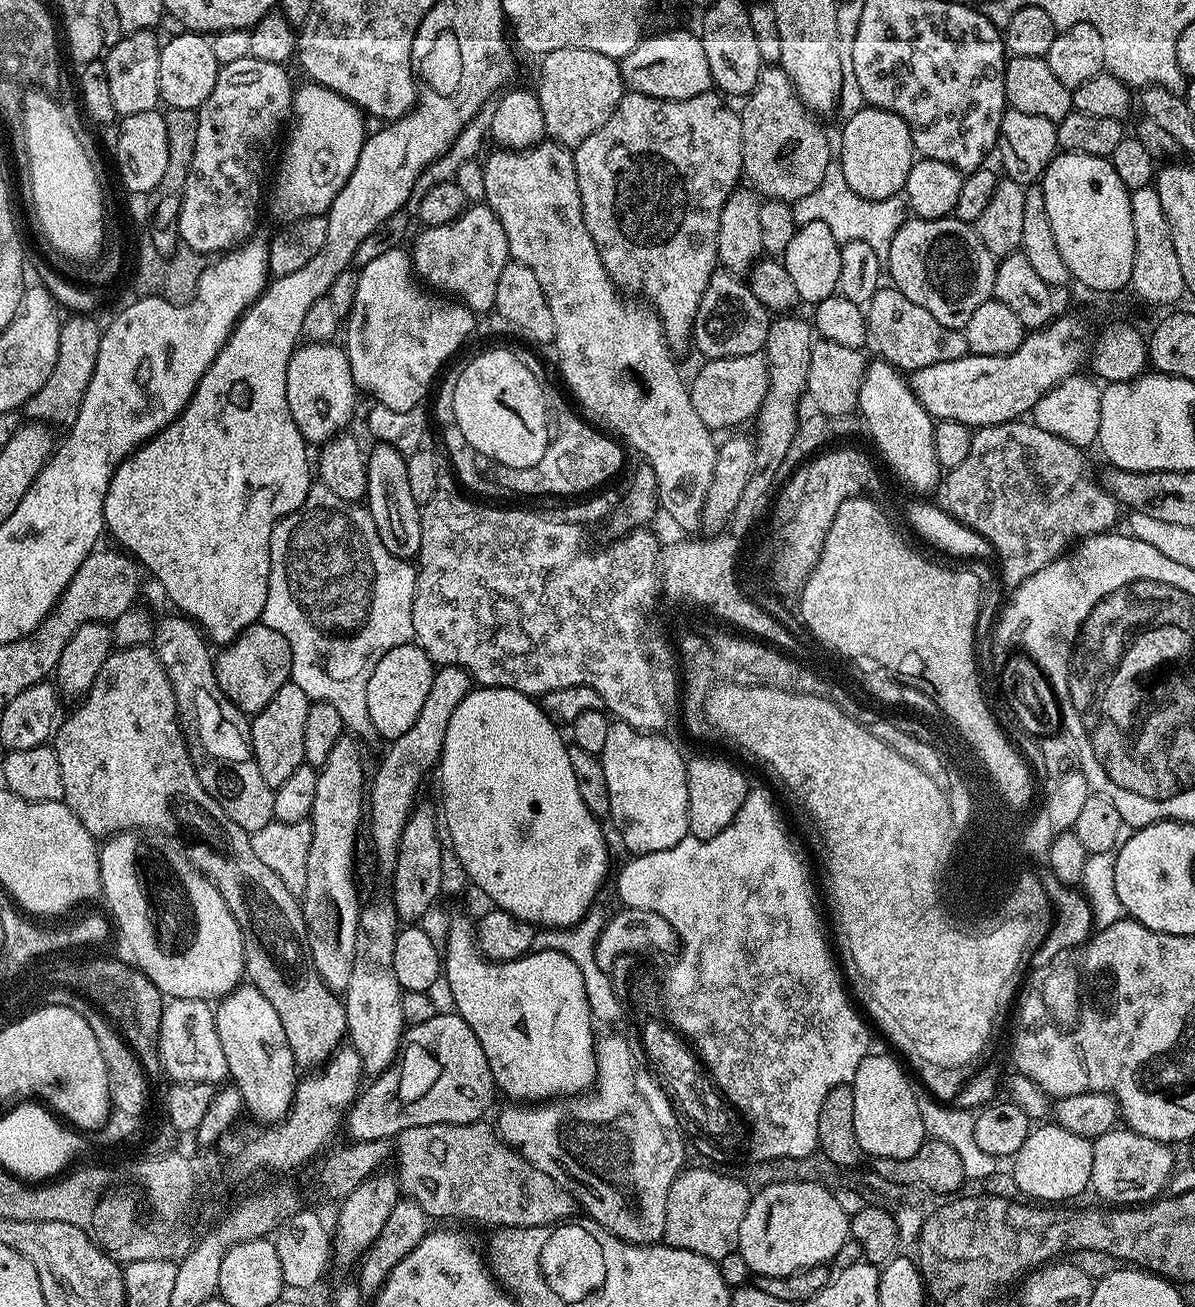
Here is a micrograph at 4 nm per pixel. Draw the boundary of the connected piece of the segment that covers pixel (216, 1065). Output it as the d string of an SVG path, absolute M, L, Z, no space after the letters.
M194 998L169 999L162 1010L160 1063L169 1081L177 1084L206 1083L220 1086L229 1079L226 1054L218 1038L213 1005Z

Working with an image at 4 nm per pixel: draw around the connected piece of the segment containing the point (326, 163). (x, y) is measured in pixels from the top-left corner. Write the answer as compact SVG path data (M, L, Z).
M311 82L305 83L305 88L297 87L292 97L292 116L294 119L290 124L290 132L292 128L292 141L288 145L285 143L284 157L280 160L280 169L275 169L274 180L276 176L276 193L272 196L272 212L280 219L280 222L291 222L293 220L301 220L307 216L323 216L328 211L328 207L334 202L334 198L338 194L338 190L342 190L342 186L346 186L346 182L350 178L350 174L354 174L354 166L358 166L358 154L362 154L362 146L366 139L366 131L364 132L365 113L361 112L355 104L351 104L347 98L338 95L334 90L323 88L320 84Z

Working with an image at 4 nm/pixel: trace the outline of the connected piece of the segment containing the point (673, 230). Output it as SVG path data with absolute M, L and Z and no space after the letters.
M628 90L610 114L610 122L574 150L582 214L586 230L598 246L602 266L617 289L639 294L651 304L660 315L664 339L672 346L689 343L698 302L702 302L706 282L718 268L718 218L722 218L726 198L742 180L740 113L723 102L712 90L685 100L659 100Z

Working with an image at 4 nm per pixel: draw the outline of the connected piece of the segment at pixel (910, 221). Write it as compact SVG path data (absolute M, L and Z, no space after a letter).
M908 218L890 243L886 272L892 275L894 287L906 294L914 306L934 314L942 326L962 330L970 322L970 314L982 302L993 299L997 263L997 257L986 250L973 225L955 218Z

